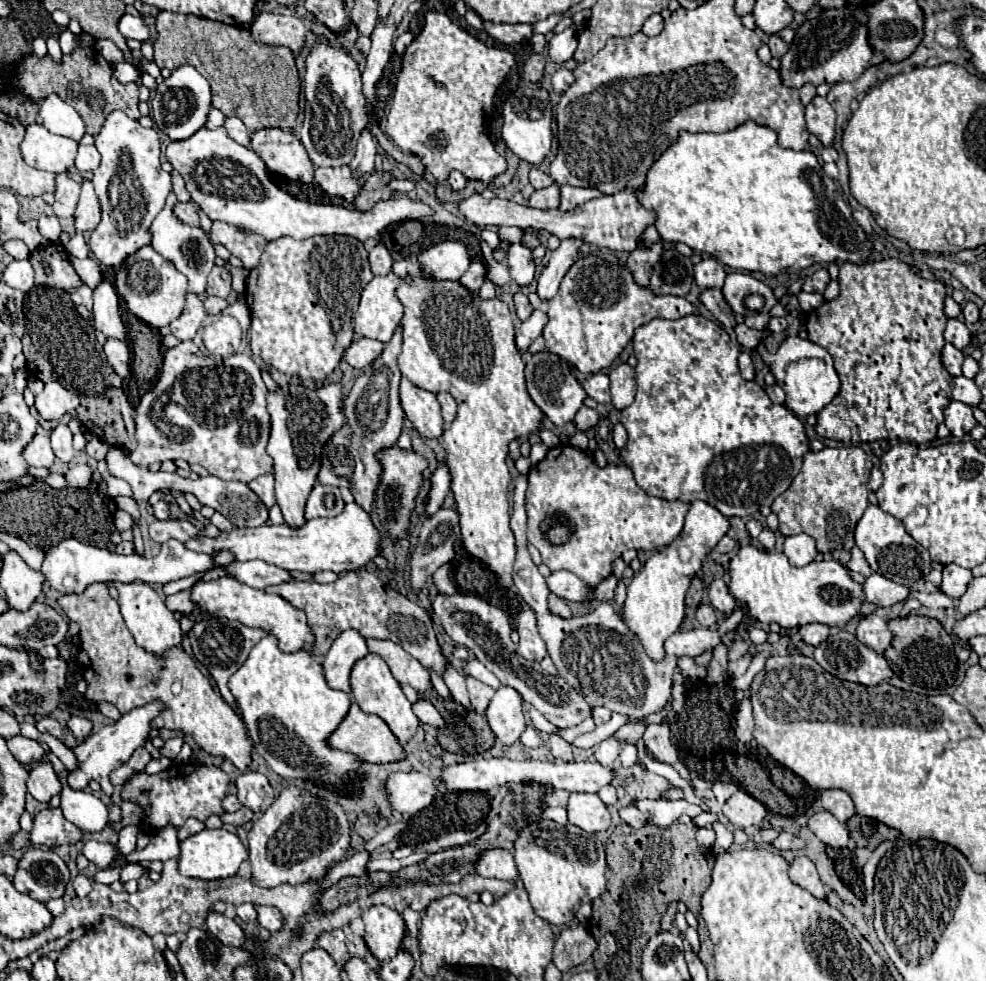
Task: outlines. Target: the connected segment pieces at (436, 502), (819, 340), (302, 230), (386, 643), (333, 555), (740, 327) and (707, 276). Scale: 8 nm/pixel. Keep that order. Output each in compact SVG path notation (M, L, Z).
M441 464L441 466L433 472L433 476L431 476L431 492L429 492L429 498L431 498L431 500L429 500L427 508L425 508L425 512L427 512L429 516L435 514L437 508L443 504L447 492L449 492L449 470L447 470L445 464Z
M895 258L865 264L845 262L839 268L839 286L841 294L835 300L823 302L823 306L813 310L805 322L809 340L823 346L833 356L835 370L841 378L839 394L817 414L817 434L847 446L883 438L915 444L935 440L937 426L943 422L943 408L951 402L949 384L953 380L941 364L947 320L943 312L945 286L939 280L923 280L915 274L915 266Z
M223 126L217 130L201 128L187 140L171 142L165 156L169 164L183 176L191 200L197 202L211 220L233 224L247 232L257 232L267 240L275 240L281 236L303 240L317 234L347 234L365 242L367 238L377 238L385 228L393 224L405 220L421 220L435 214L431 206L421 200L413 200L407 194L381 200L367 212L297 200L277 188L269 180L263 160L251 148L245 148L231 140Z
M367 640L367 648L371 654L377 654L385 660L399 684L409 684L417 692L427 692L431 688L429 672L399 644L393 644L391 640Z
M355 502L347 504L345 510L335 518L315 518L307 520L303 526L293 528L289 524L263 524L259 528L233 528L231 532L219 532L219 536L203 536L197 534L195 538L185 542L185 548L193 552L205 552L209 556L217 556L223 550L229 550L235 560L263 560L267 564L275 564L285 570L299 570L307 574L315 574L321 570L331 572L349 572L365 566L367 562L377 556L379 548L379 530L367 516L367 512L357 506Z
M737 324L735 326L735 334L737 334L737 342L749 350L757 348L761 340L767 338L769 330L755 330L755 328L749 328L745 324Z
M705 258L699 264L695 264L695 282L701 290L705 288L721 288L725 280L723 264L715 258Z

